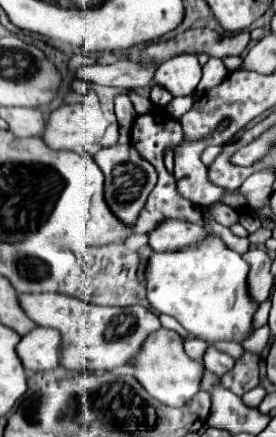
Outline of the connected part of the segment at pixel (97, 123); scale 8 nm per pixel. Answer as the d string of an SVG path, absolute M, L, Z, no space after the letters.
M85 103L61 105L51 111L43 141L47 141L51 149L75 151L83 145L99 145L107 127L109 121L99 107Z

